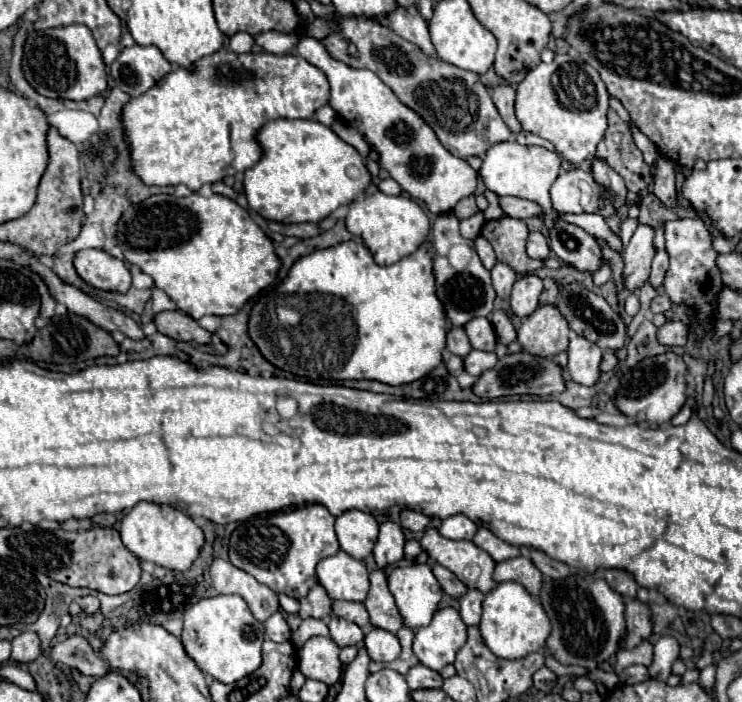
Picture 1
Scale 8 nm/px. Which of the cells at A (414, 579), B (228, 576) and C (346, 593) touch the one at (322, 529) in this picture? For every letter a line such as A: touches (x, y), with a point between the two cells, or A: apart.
A: apart
B: touches (251, 576)
C: touches (320, 561)

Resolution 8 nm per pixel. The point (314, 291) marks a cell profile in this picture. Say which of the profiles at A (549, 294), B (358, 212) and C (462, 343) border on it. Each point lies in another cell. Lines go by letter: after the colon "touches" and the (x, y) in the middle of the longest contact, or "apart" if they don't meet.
A: apart
B: touches (392, 263)
C: touches (446, 338)

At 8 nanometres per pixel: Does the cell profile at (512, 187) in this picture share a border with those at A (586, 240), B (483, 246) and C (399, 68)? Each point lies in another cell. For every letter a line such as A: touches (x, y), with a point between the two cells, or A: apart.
A: touches (553, 224)
B: apart
C: touches (496, 144)

